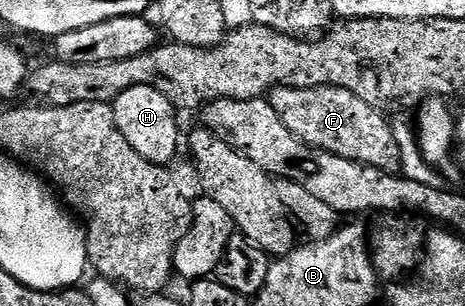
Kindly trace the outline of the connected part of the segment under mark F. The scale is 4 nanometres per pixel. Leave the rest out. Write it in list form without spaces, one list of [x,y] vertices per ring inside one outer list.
[[[282,87],[273,89],[270,100],[282,123],[312,148],[324,149],[342,159],[354,160],[372,168],[395,170],[400,149],[396,146],[396,133],[387,116],[370,107],[358,95],[342,87]]]

